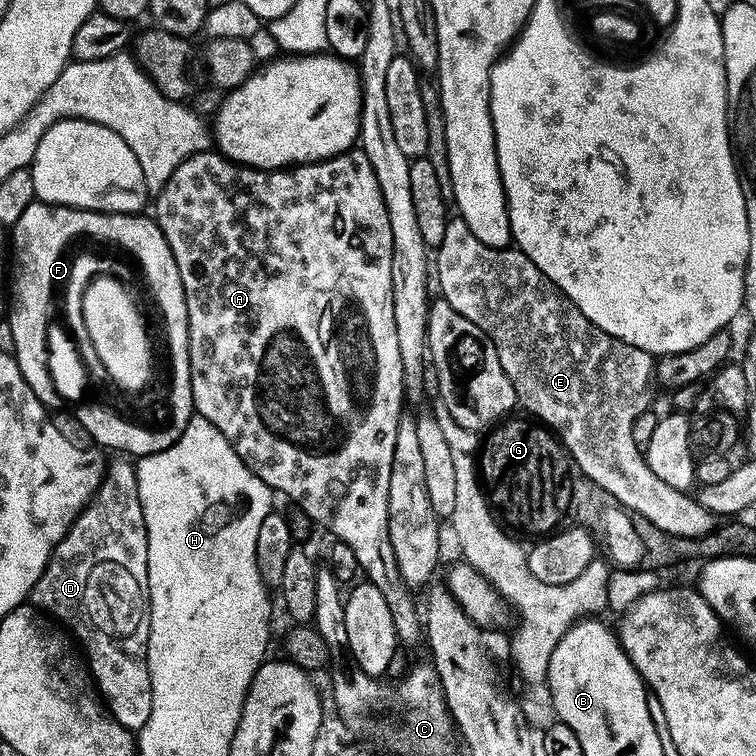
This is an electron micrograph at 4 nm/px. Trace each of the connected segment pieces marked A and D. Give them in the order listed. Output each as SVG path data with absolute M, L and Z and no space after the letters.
M209 150L194 154L186 162L182 162L182 166L178 166L178 170L174 170L174 174L170 178L170 182L163 190L155 197L154 208L156 204L156 213L154 219L160 225L162 234L166 234L166 242L170 242L170 250L174 250L174 262L178 262L178 274L182 274L182 286L186 290L186 306L188 307L188 349L190 350L190 366L192 367L192 389L194 390L194 402L196 403L196 415L206 418L206 422L210 422L216 427L219 432L226 438L226 442L230 442L230 446L234 446L234 450L238 454L238 458L242 458L242 462L246 462L246 466L258 478L262 478L262 482L266 482L266 486L272 488L273 493L284 496L289 496L310 519L316 524L321 524L328 532L333 532L336 535L335 539L339 543L350 546L350 550L354 550L354 558L358 558L360 563L360 571L373 584L378 586L378 590L382 590L382 594L386 598L386 602L390 606L390 614L394 614L395 632L404 641L412 639L415 634L423 633L422 612L416 604L411 600L409 589L400 577L398 570L398 562L394 558L394 546L390 542L390 470L394 466L394 450L398 446L398 430L400 429L400 417L404 409L404 400L406 401L406 389L404 387L404 363L402 362L402 350L398 342L398 326L396 325L396 287L394 286L394 278L396 277L396 266L398 257L396 257L396 244L398 238L392 230L390 216L386 210L386 202L382 190L378 186L378 174L374 174L374 166L370 162L363 150L353 150L345 152L342 156L336 156L333 160L324 160L320 164L301 164L287 170L277 170L275 172L263 172L261 168L246 168L243 164L235 164L232 160L226 159L220 155L219 151Z
M131 463L116 464L107 469L106 475L96 496L89 502L84 513L74 522L74 526L66 534L66 538L54 550L38 586L34 586L30 597L31 603L37 604L44 612L49 612L56 620L61 620L74 635L80 639L80 644L84 647L83 655L86 657L86 668L94 681L95 691L99 699L106 705L107 711L112 719L122 725L130 733L138 734L150 722L150 710L154 710L154 694L152 693L152 683L148 673L148 643L150 642L150 618L152 617L152 603L150 602L150 578L148 577L148 531L146 530L146 518L142 514L142 502L138 494L138 478L135 467Z

